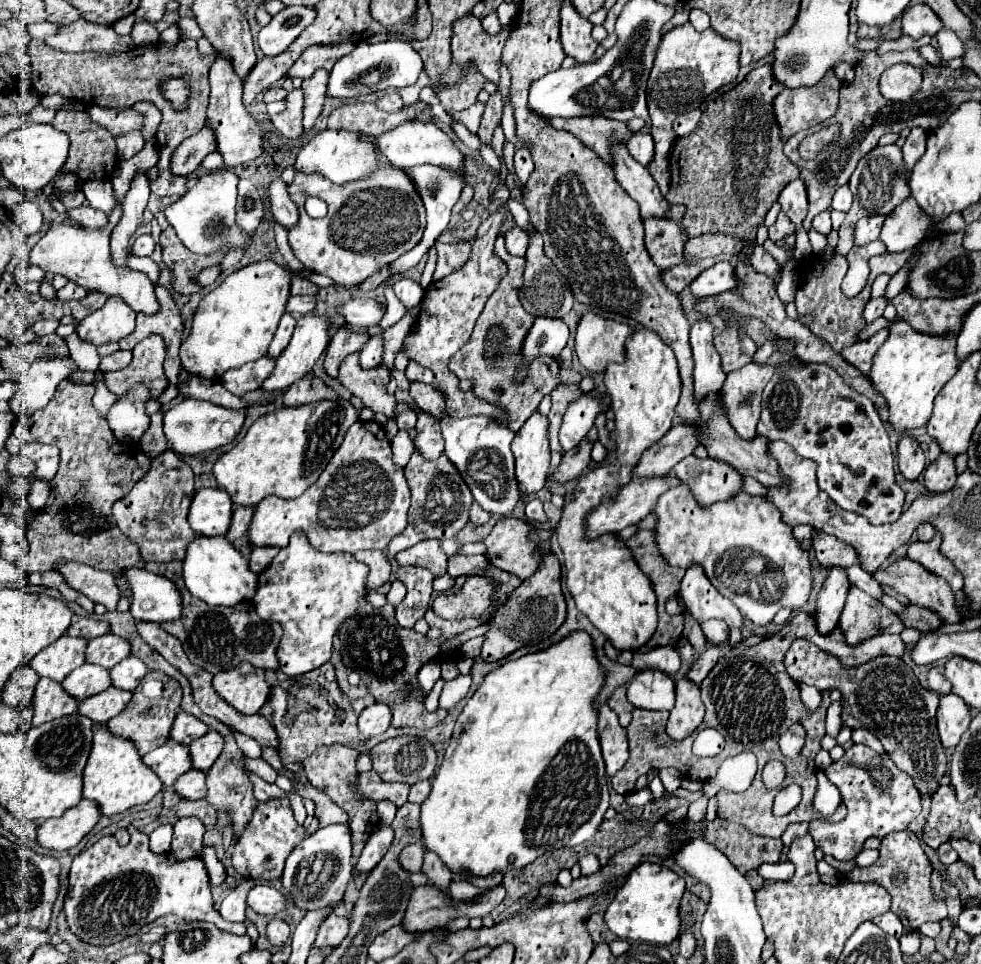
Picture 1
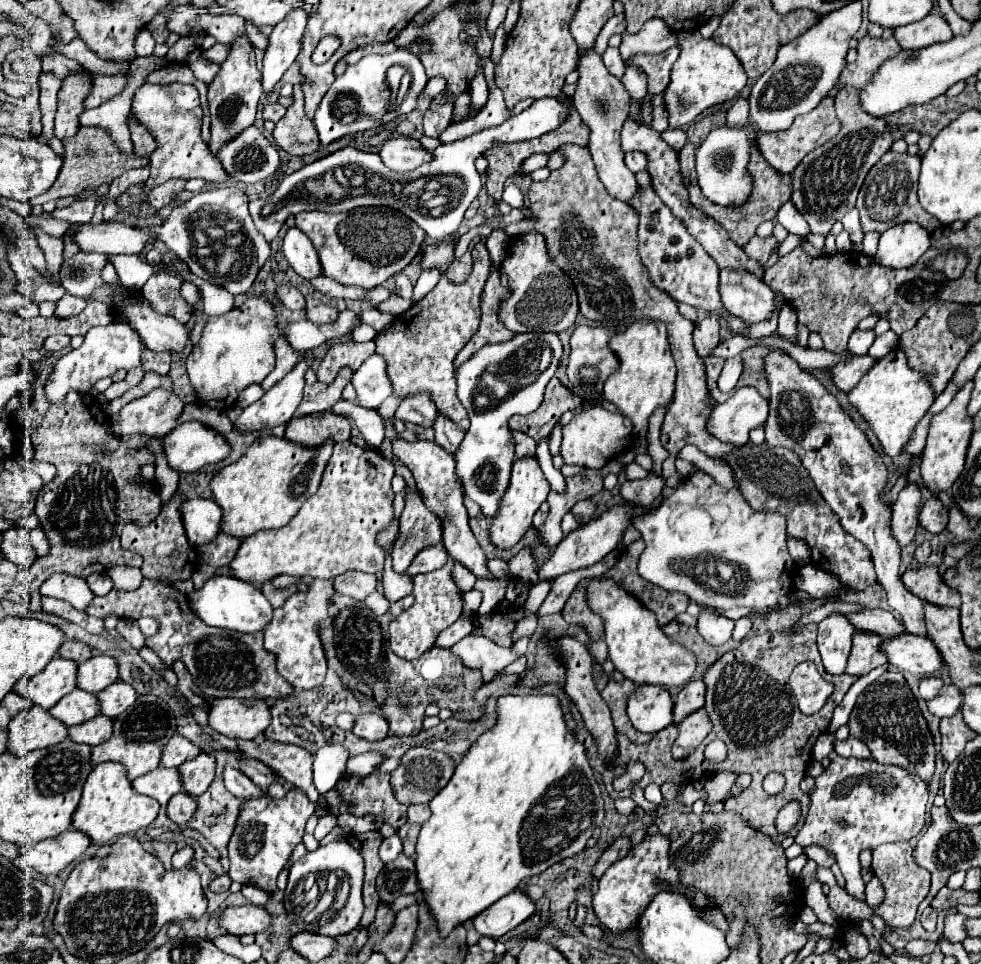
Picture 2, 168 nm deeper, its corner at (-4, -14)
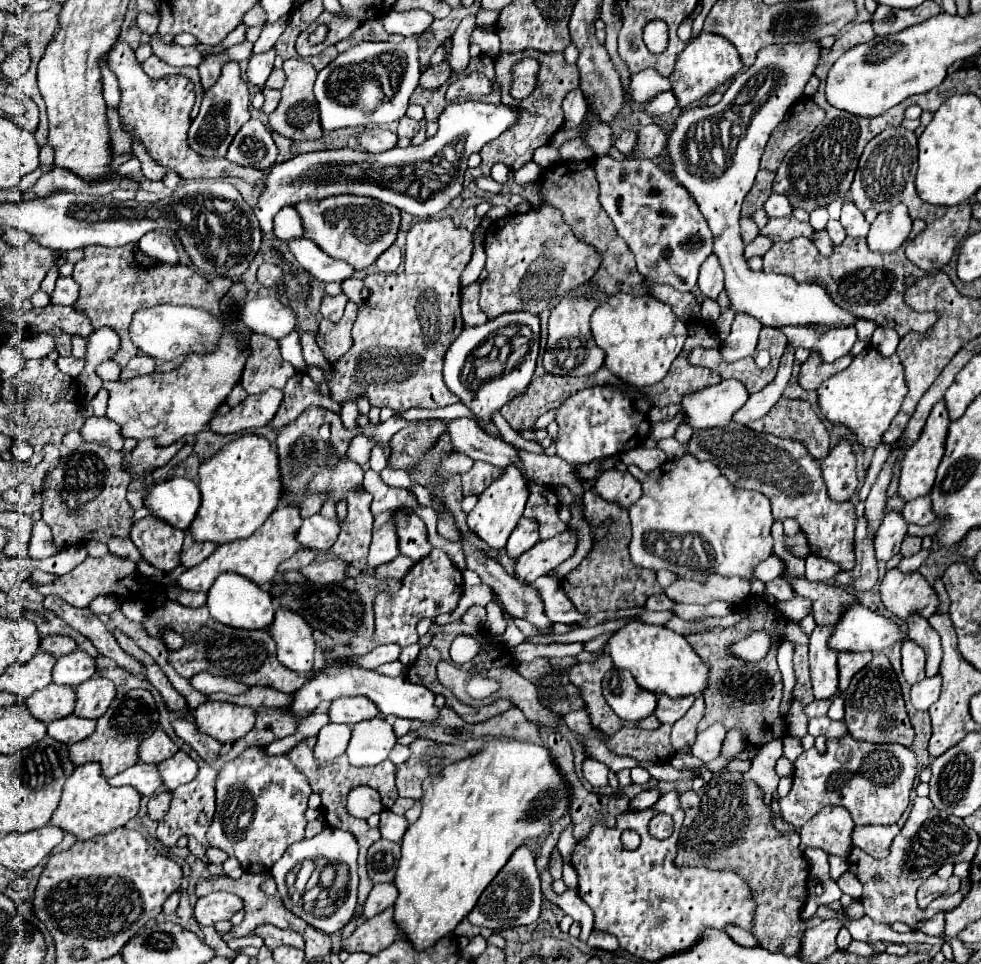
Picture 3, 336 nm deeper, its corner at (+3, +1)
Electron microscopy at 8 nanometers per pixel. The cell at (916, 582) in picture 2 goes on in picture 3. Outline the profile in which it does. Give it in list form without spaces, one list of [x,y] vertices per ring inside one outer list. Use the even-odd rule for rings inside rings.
[[[897,568],[889,570],[879,584],[879,594],[883,606],[901,620],[907,620],[911,614],[929,618],[939,606],[935,590],[919,572],[903,574]]]

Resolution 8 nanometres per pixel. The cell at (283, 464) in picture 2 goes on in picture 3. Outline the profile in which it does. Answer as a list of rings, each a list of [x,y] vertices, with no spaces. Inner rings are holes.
[[[243,434],[229,442],[219,454],[205,460],[199,468],[201,506],[189,526],[193,540],[221,546],[249,538],[279,504],[279,486],[281,478],[277,476],[277,454],[263,436]]]

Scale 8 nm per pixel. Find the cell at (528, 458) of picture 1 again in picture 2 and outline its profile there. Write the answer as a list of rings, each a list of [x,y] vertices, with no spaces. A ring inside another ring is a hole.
[[[522,457],[514,461],[512,467],[512,477],[510,477],[510,487],[504,495],[504,499],[500,501],[500,515],[494,519],[492,527],[490,527],[490,537],[492,543],[496,543],[498,547],[512,547],[514,543],[520,541],[520,537],[528,531],[528,527],[532,525],[532,517],[538,511],[538,507],[546,501],[550,493],[550,483],[544,477],[540,463],[536,457]]]

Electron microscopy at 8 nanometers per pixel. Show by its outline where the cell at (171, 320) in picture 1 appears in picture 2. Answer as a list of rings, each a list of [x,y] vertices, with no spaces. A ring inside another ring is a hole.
[[[148,347],[142,349],[142,369],[144,371],[156,371],[160,375],[166,375],[170,371],[170,353],[154,353]]]

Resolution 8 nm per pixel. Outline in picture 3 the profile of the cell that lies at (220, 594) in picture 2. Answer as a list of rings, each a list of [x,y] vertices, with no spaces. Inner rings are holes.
[[[221,574],[215,580],[215,584],[207,592],[207,606],[217,622],[241,630],[267,630],[275,616],[275,606],[269,592],[261,590],[257,584],[237,574]]]

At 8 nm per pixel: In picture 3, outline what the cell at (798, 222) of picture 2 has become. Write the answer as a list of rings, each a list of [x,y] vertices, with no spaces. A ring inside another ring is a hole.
[[[771,194],[763,208],[769,218],[785,218],[785,216],[791,216],[791,210],[793,210],[787,196],[781,196],[781,194]]]

